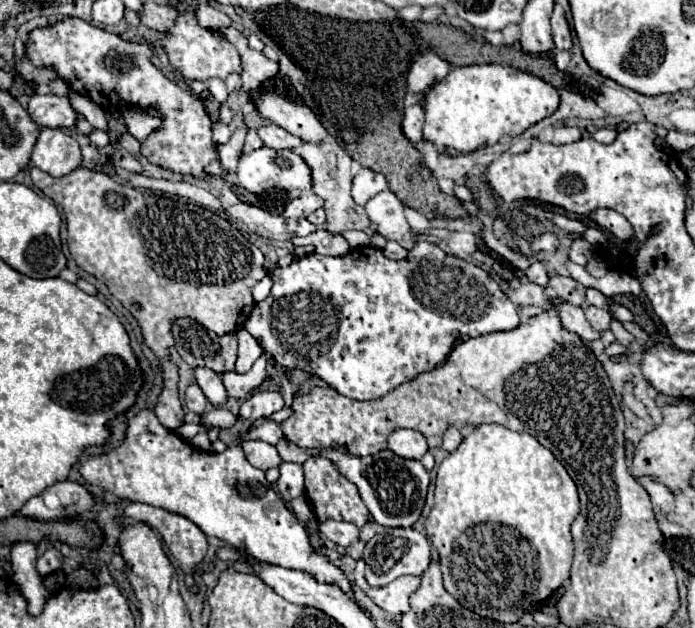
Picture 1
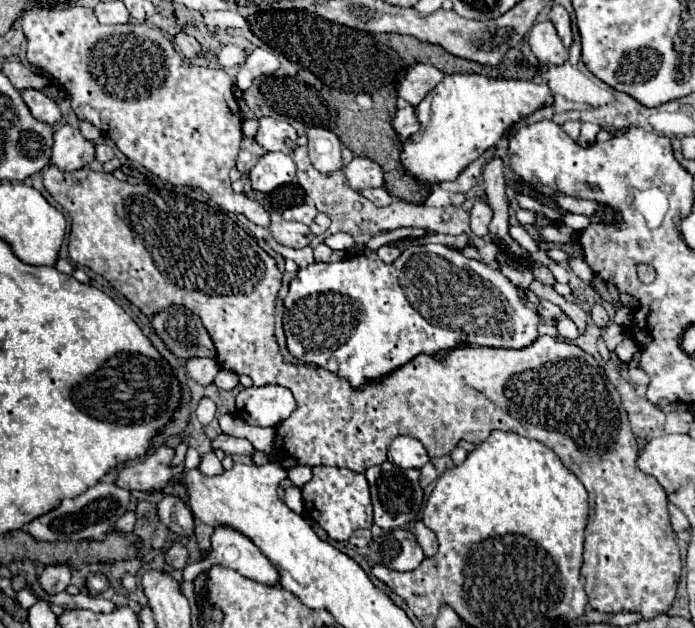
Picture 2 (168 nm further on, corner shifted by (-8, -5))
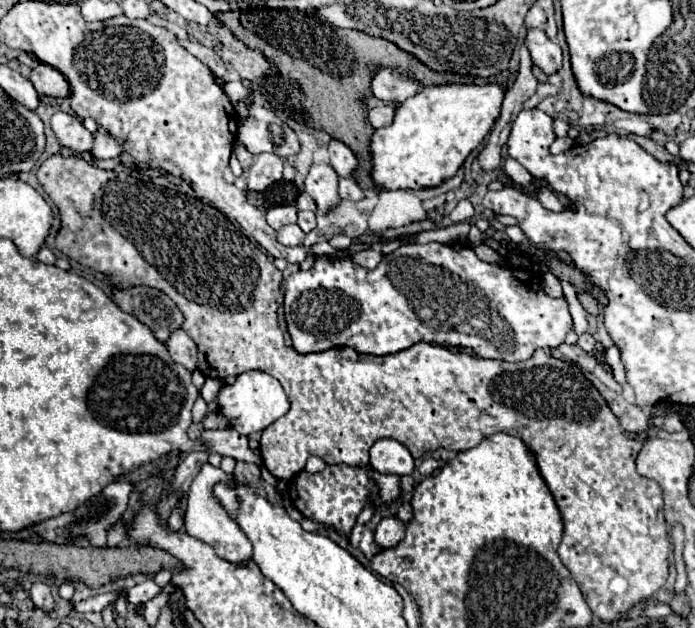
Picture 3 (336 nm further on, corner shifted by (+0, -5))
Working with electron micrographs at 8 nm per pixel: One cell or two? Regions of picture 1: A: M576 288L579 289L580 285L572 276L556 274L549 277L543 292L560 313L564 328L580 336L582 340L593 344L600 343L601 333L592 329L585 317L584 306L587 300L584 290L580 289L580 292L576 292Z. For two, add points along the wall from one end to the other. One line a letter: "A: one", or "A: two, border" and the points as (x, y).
A: two, border (553, 303), (560, 299), (583, 307)

